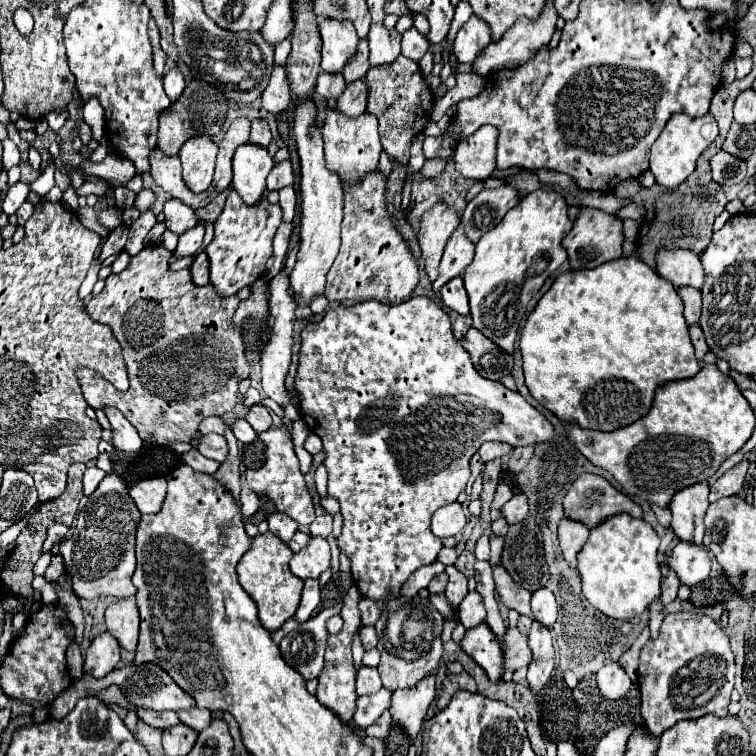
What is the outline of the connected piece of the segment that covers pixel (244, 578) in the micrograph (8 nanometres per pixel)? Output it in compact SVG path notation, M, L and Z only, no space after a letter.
M267 532L267 534L259 534L253 538L249 552L245 552L237 564L239 584L255 600L255 604L259 608L261 624L269 632L277 632L285 624L285 620L293 618L293 614L297 612L299 600L301 600L303 580L291 574L291 570L289 570L291 558L293 558L291 548L287 548L287 544L281 542L275 534Z

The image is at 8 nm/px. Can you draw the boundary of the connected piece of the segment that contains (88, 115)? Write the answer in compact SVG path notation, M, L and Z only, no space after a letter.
M91 98L91 100L85 102L85 106L83 106L83 122L91 126L93 140L101 142L103 126L105 126L105 112L103 112L101 104L97 102L97 98Z

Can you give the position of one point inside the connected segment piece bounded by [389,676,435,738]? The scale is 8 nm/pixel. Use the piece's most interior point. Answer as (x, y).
(408, 706)

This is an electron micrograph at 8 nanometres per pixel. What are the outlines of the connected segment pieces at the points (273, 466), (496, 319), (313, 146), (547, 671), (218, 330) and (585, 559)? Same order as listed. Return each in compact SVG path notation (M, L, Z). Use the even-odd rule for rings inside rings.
M285 426L271 428L271 430L259 434L259 440L267 446L267 460L259 470L245 470L247 486L257 494L267 494L275 502L277 510L289 514L299 524L309 526L315 520L315 508L313 508L309 492L305 490L305 480L299 470L299 460L295 456L289 430Z
M537 190L525 196L519 206L505 214L501 224L483 234L477 242L475 258L463 274L473 326L505 352L513 352L529 300L567 260L561 240L569 234L571 226L573 222L567 218L565 198L553 190ZM529 266L531 272L527 272Z
M311 98L297 100L293 108L293 136L297 144L297 154L301 162L301 182L299 182L299 212L301 212L301 242L297 252L297 264L291 274L291 288L295 290L301 300L297 304L311 304L315 294L323 294L325 278L339 254L341 234L339 226L343 220L343 188L339 184L339 176L327 172L325 166L325 152L323 152L323 136L321 128L317 126L317 108Z
M533 622L529 630L529 648L533 650L533 662L529 664L527 682L531 692L539 698L541 690L553 674L553 638L539 622Z
M157 246L143 248L137 256L131 258L131 264L121 274L111 274L105 282L105 288L95 296L87 306L87 314L113 330L119 340L129 370L129 390L119 392L111 382L101 378L89 368L77 368L77 380L83 390L83 396L91 408L115 406L125 418L135 426L139 436L149 444L167 444L167 442L191 442L199 430L199 424L207 416L223 416L231 412L239 402L239 382L249 376L251 364L245 358L243 334L235 328L233 314L239 306L237 296L221 298L207 284L203 288L195 286L189 272L171 272L167 262L171 252Z
M619 514L605 520L599 528L593 528L583 552L579 552L577 564L585 598L609 618L631 620L643 614L643 610L661 594L657 548L659 536L641 518Z

